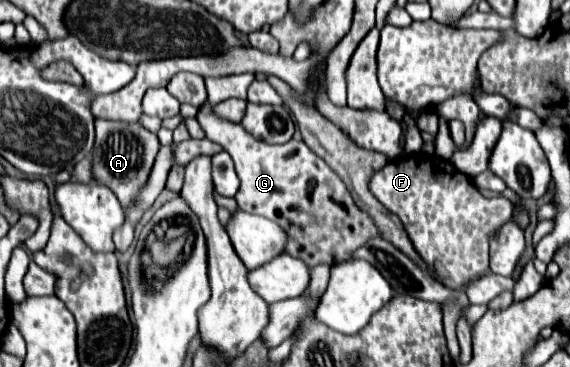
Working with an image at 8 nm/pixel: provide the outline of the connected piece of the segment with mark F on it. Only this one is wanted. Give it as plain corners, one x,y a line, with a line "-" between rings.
418,152
416,156
404,156
398,160
390,160
382,170
378,170
370,180
372,194
390,210
396,212
396,216
402,220
416,252
436,270
438,280
448,288
464,288
472,280
478,280
484,276
488,268
490,258
490,238
492,234
504,226
504,222
512,220
514,204
504,196
486,198
482,196
472,180
460,172
452,162
438,158
436,154
424,156

